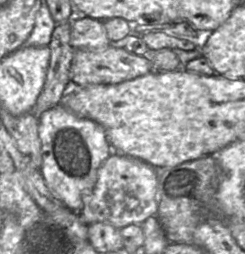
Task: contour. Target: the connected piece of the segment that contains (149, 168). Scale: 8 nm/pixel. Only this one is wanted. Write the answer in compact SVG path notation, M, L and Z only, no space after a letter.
M112 152L98 168L96 184L92 193L84 197L84 204L79 213L88 225L102 222L117 229L132 224L141 225L149 217L157 214L158 183L159 170L157 168L138 158Z

